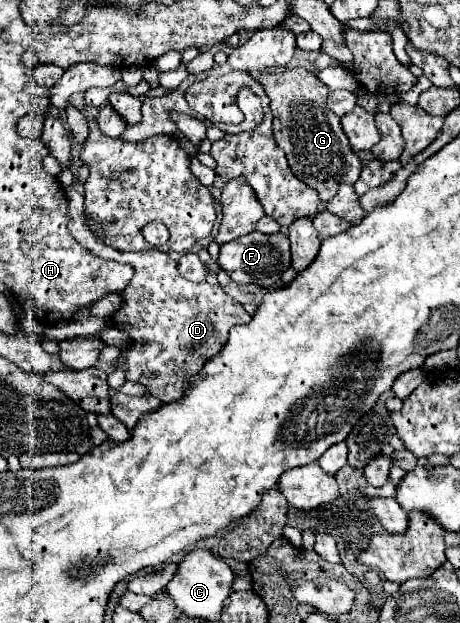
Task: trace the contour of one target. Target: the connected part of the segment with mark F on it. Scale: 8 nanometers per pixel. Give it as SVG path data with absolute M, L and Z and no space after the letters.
M250 232L246 236L240 236L238 240L226 242L220 246L218 264L222 270L228 272L228 276L236 284L258 284L258 286L278 286L280 274L286 266L290 266L290 242L288 236L282 232L276 234L262 234L262 232Z

